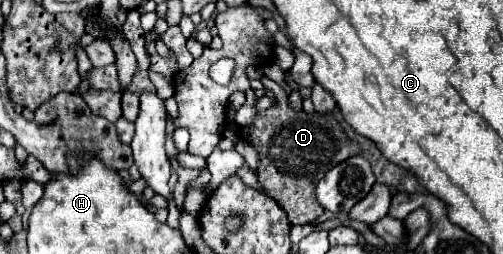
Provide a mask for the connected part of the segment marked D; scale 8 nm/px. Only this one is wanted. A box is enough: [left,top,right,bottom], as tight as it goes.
[242,78,362,224]

